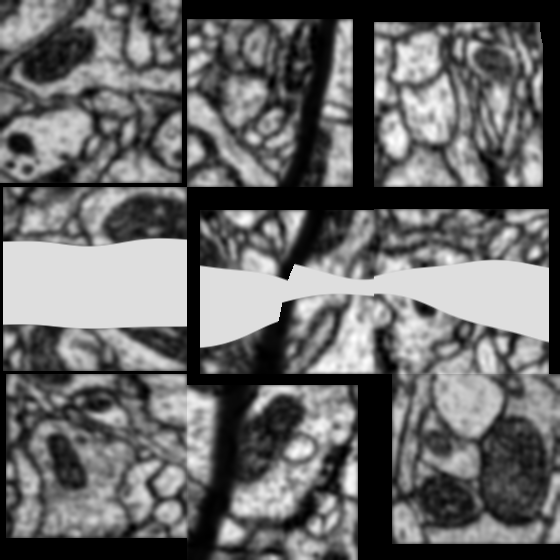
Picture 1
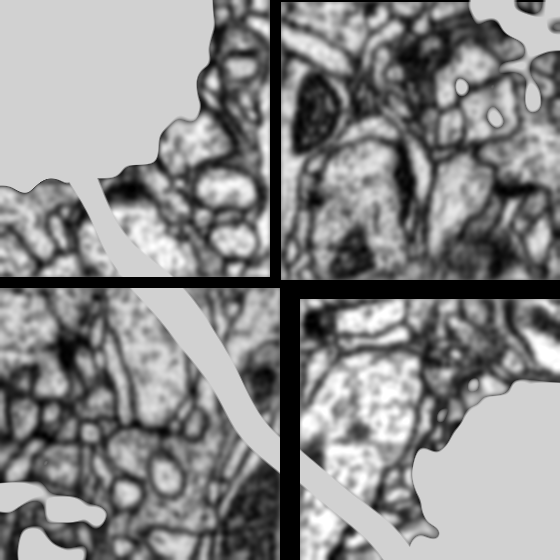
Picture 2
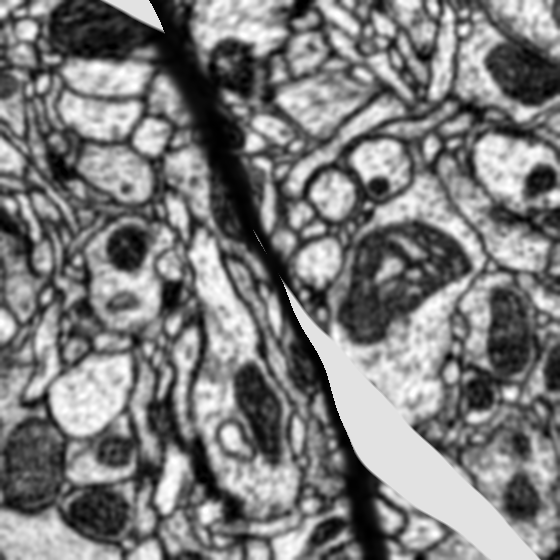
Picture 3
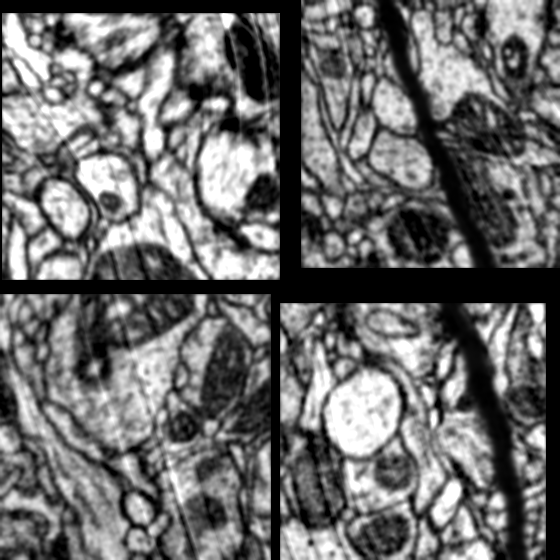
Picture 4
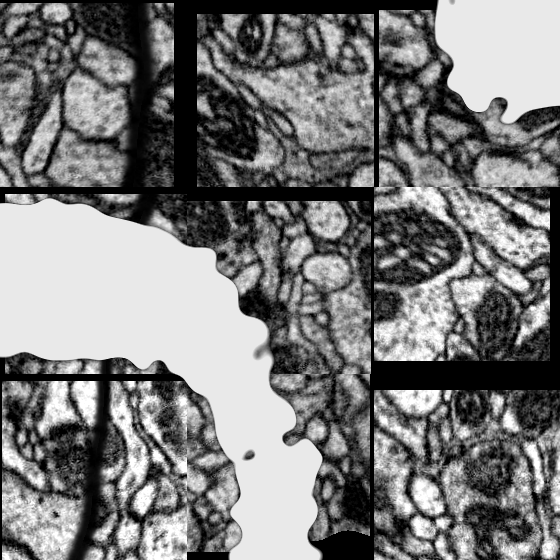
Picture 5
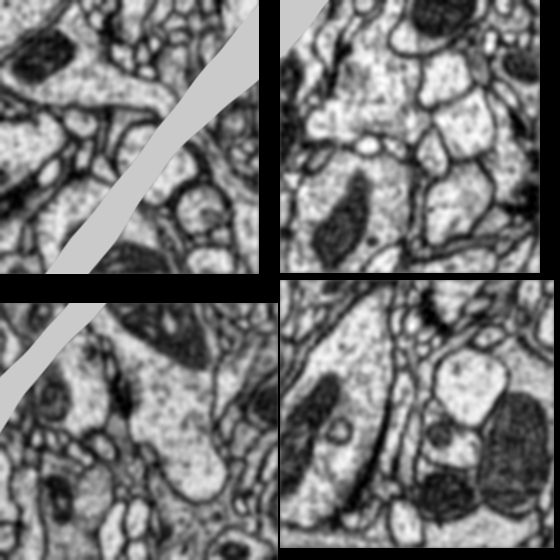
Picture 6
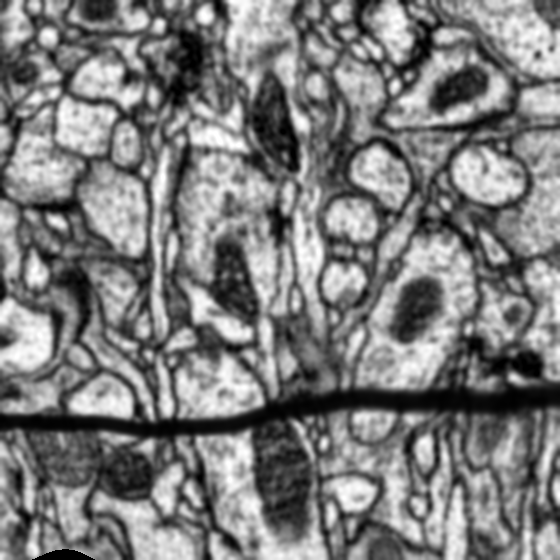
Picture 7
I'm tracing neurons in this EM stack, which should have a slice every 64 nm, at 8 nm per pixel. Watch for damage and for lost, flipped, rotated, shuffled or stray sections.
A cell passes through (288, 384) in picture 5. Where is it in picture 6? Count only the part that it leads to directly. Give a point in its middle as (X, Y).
(245, 437)

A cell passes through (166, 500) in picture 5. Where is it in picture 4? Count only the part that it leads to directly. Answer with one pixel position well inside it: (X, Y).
(459, 530)

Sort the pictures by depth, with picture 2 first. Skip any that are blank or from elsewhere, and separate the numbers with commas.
2, 7, 6, 1, 3, 4, 5

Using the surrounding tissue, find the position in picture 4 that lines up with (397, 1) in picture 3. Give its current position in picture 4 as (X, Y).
(84, 31)

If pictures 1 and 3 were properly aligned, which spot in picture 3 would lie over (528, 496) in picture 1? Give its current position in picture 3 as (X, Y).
(14, 492)

